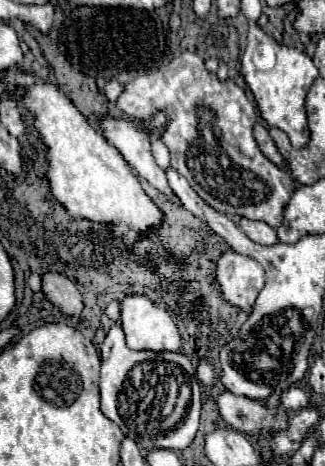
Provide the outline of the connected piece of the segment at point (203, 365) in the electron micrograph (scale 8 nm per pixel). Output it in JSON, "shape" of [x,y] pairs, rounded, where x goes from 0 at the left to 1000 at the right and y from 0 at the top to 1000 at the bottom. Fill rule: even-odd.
{"shape":[[[615,775],[609,779],[609,792],[603,792],[603,805],[609,813],[628,822],[628,826],[652,826],[652,813],[658,813],[658,788],[634,775]]]}

